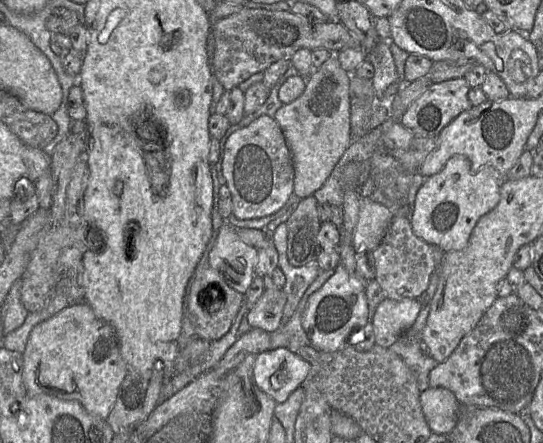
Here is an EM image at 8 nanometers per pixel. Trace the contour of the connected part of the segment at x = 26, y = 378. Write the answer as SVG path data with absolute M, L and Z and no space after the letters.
M85 302L70 304L34 326L22 354L22 381L27 395L47 394L74 400L88 413L104 420L126 374L127 364L120 354L116 330L98 318Z

